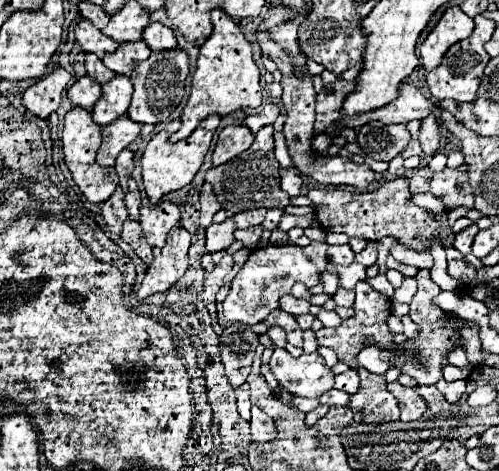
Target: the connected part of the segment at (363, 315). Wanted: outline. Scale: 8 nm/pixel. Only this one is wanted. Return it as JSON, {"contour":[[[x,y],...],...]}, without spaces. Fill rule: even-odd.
{"contour":[[[358,281],[356,287],[354,287],[354,293],[356,293],[356,303],[354,303],[354,317],[342,321],[338,327],[334,329],[326,329],[322,327],[318,333],[316,333],[316,339],[318,339],[318,345],[326,345],[330,347],[340,361],[356,361],[356,355],[360,353],[362,345],[366,339],[370,339],[374,345],[378,345],[380,349],[390,349],[394,343],[392,343],[392,333],[386,325],[386,317],[390,315],[390,299],[378,291],[374,291],[366,281]]]}

